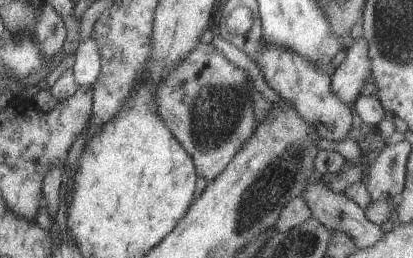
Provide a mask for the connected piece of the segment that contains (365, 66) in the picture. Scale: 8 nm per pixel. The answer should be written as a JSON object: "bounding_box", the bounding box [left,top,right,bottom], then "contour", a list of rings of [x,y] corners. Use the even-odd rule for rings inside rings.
{"bounding_box":[331,38,371,106],"contour":[[[364,38],[355,39],[346,53],[346,59],[331,76],[331,88],[336,97],[352,106],[361,96],[361,87],[371,82],[367,41]]]}

